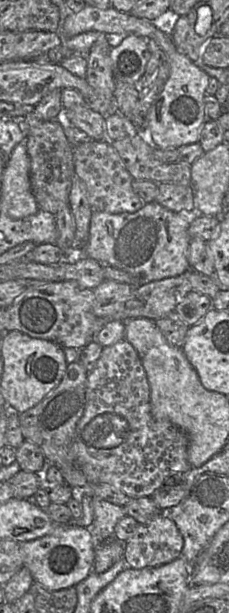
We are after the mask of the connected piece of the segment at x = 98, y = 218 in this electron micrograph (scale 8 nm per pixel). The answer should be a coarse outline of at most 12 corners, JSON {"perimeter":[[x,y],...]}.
{"perimeter":[[92,212],[85,256],[137,286],[191,269],[193,218]]}

